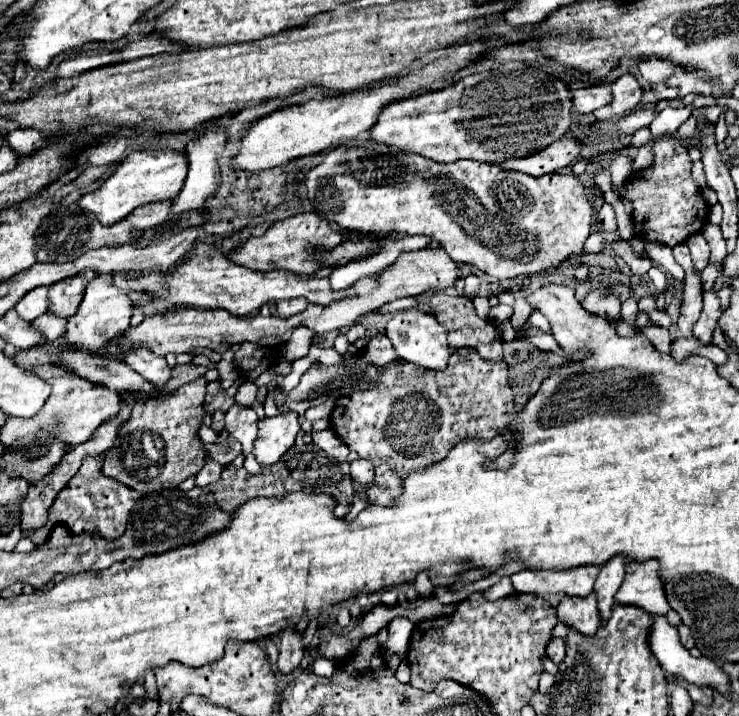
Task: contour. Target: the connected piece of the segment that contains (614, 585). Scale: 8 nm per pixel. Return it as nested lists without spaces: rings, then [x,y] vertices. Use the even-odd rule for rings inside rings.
[[[615,556],[613,560],[609,560],[609,564],[605,564],[605,568],[601,566],[601,572],[597,576],[595,594],[597,594],[599,614],[601,614],[601,626],[605,626],[609,616],[611,616],[611,608],[615,604],[613,596],[615,596],[617,588],[621,586],[621,580],[625,576],[625,564],[627,562],[623,560],[623,556]]]

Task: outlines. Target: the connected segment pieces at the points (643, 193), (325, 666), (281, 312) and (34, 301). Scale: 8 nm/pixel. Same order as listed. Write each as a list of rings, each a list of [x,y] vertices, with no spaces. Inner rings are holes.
[[[661,136],[653,140],[653,166],[639,170],[625,180],[619,196],[633,206],[635,236],[647,236],[649,242],[659,242],[669,248],[685,242],[689,236],[703,230],[709,218],[709,204],[699,192],[699,186],[691,178],[691,158],[687,146],[675,136]]]
[[[317,658],[315,664],[313,664],[313,672],[317,676],[333,676],[333,672],[337,672],[339,666],[327,658]]]
[[[297,298],[297,300],[281,300],[281,302],[277,302],[277,316],[291,318],[291,316],[303,312],[307,308],[307,304],[309,302],[301,300],[301,298]]]
[[[45,286],[35,288],[33,292],[25,294],[25,296],[17,302],[17,306],[15,306],[17,314],[19,314],[23,320],[27,320],[27,322],[33,322],[37,316],[45,314],[47,308],[49,308],[49,296],[47,296],[47,288],[45,288]]]

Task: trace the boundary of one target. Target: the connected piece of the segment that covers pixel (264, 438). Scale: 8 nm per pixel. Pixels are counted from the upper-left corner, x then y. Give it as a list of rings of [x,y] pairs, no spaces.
[[[277,414],[273,418],[259,420],[259,436],[253,446],[253,454],[261,466],[277,462],[293,444],[301,430],[297,414]]]

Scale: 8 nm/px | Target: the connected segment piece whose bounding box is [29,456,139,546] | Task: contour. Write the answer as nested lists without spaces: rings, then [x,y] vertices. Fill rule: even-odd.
[[[87,456],[83,460],[79,472],[69,482],[69,486],[59,492],[57,500],[53,502],[53,506],[49,510],[47,524],[43,528],[39,528],[37,532],[33,532],[33,536],[29,536],[37,546],[41,546],[41,544],[45,544],[45,540],[49,540],[51,530],[57,524],[67,526],[71,534],[95,534],[95,536],[101,536],[107,540],[115,540],[117,536],[121,536],[125,532],[129,512],[135,506],[135,502],[139,500],[139,494],[135,490],[131,490],[129,486],[125,486],[113,478],[107,478],[101,472],[101,460],[105,460],[105,458]]]

